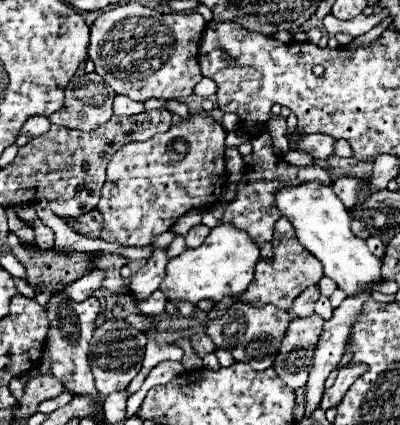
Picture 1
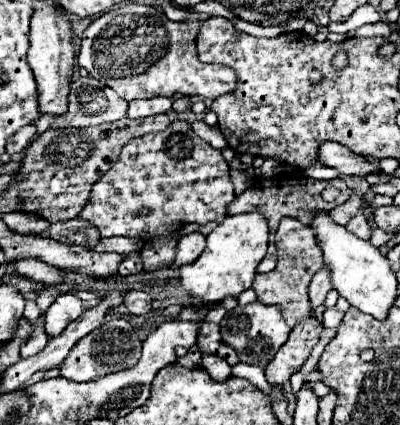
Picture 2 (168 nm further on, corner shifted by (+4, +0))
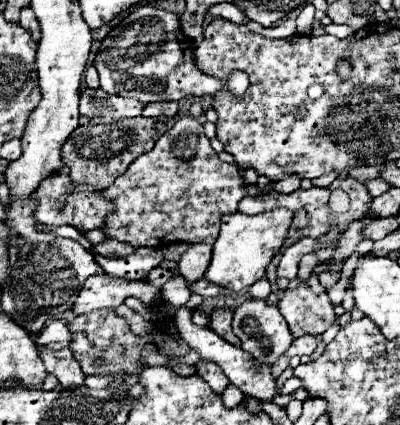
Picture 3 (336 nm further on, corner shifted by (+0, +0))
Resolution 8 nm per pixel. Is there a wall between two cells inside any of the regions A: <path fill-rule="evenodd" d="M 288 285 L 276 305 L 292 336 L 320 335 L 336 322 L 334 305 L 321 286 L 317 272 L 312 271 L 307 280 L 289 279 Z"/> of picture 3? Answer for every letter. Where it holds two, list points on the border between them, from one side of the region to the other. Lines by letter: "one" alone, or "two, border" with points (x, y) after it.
A: one

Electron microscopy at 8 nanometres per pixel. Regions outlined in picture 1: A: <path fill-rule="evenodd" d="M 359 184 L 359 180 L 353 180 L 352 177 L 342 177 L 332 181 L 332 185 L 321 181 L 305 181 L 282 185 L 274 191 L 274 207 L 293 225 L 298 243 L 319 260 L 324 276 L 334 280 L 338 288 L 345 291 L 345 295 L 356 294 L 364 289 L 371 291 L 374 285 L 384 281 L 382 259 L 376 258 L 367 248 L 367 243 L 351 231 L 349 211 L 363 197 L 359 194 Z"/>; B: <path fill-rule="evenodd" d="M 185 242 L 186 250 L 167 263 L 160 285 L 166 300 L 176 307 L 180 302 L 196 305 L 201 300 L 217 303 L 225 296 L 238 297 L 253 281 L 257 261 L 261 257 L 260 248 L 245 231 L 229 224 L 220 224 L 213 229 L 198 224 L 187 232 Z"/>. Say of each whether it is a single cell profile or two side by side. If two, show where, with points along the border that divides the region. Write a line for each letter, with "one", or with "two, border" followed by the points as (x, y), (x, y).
A: two, border (332, 185), (332, 191), (348, 211)
B: two, border (211, 229), (197, 247), (186, 248)

